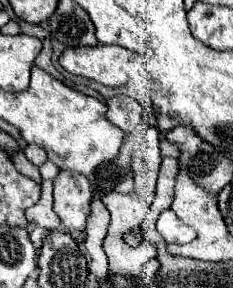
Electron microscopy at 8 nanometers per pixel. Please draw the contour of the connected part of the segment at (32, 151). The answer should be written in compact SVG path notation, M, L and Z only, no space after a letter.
M27 145L27 147L23 149L23 153L25 153L25 155L27 155L27 159L29 159L31 163L35 163L37 167L41 167L41 165L47 161L47 155L45 155L45 151L43 151L41 147Z

